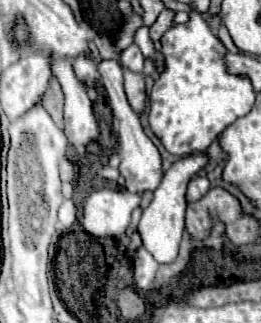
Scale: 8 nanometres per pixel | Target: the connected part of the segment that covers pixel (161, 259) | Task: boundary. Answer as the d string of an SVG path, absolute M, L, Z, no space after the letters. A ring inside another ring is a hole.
M205 152L199 154L189 154L177 162L171 164L171 168L165 172L163 182L159 184L159 188L153 192L153 200L149 202L147 208L143 208L143 216L139 222L139 234L143 240L145 250L159 262L159 264L169 264L177 258L179 252L179 244L185 232L185 208L187 208L187 186L189 180L203 170L209 164L209 156Z

